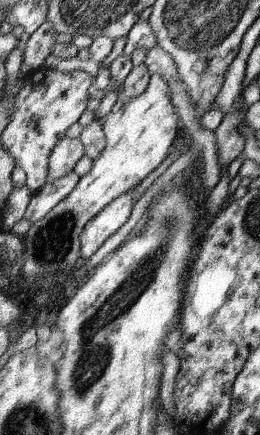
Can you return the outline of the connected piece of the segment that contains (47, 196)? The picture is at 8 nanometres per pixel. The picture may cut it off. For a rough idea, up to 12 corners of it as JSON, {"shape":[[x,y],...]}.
{"shape":[[77,171],[46,184],[33,197],[26,219],[35,224],[74,193]]}

